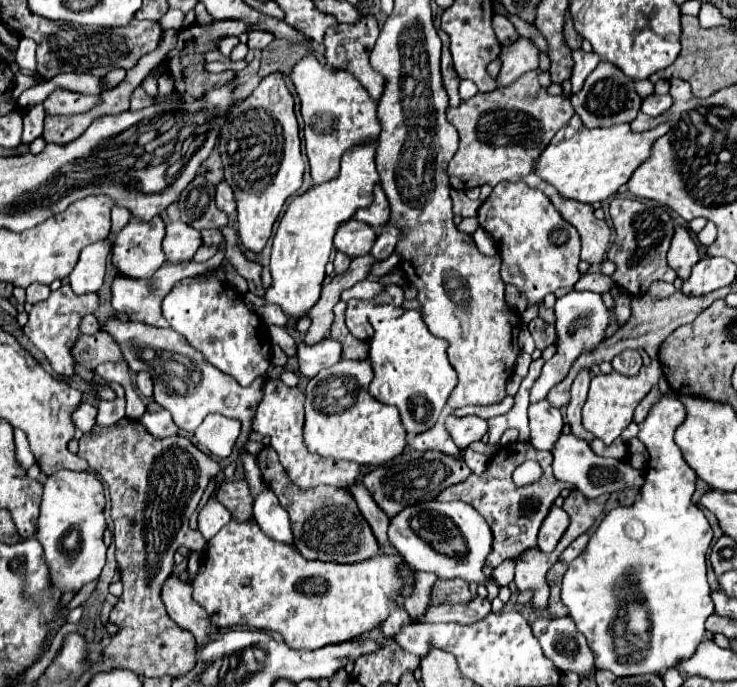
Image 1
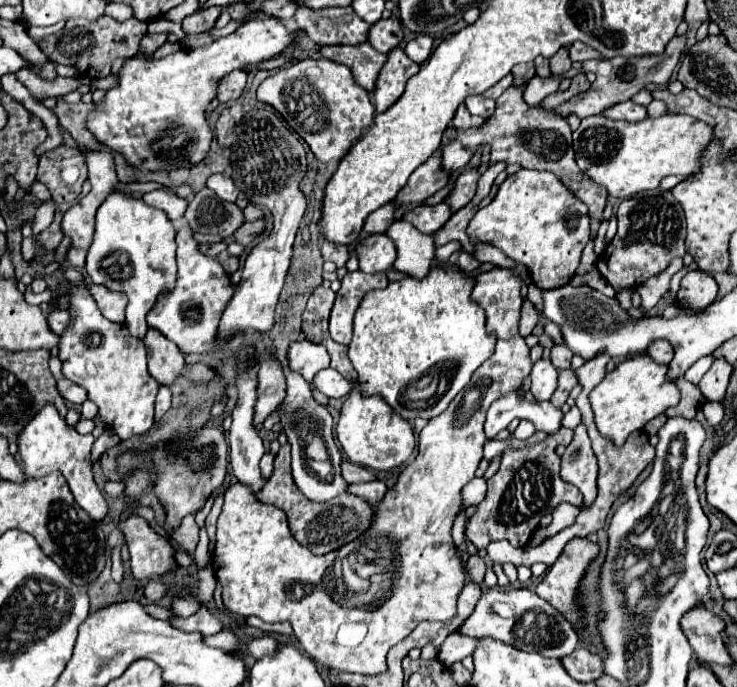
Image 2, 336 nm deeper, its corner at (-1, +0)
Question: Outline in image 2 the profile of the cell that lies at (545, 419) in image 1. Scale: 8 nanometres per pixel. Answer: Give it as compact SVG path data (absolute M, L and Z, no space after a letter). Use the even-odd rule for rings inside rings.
M538 359L530 373L530 391L538 401L548 401L556 391L558 383L558 369L552 365L550 359Z

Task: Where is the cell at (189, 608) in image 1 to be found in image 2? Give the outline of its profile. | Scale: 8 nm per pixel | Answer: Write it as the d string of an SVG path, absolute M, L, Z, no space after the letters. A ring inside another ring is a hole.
M130 515L118 525L118 529L126 537L132 575L136 579L152 579L176 567L172 545L166 537L158 535L144 517Z

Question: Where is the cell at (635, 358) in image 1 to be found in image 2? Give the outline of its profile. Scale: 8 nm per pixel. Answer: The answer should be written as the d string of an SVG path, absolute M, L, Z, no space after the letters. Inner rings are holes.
M658 339L658 341L652 341L652 343L650 343L650 347L648 347L648 355L650 355L656 363L664 363L664 365L668 365L668 363L672 361L672 357L674 357L674 349L672 349L670 343Z

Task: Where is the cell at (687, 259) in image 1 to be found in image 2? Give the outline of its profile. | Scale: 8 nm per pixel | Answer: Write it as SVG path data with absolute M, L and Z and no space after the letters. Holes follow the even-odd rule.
M688 271L682 279L676 299L688 309L704 309L716 299L716 295L718 285L712 275L706 275L704 271Z

